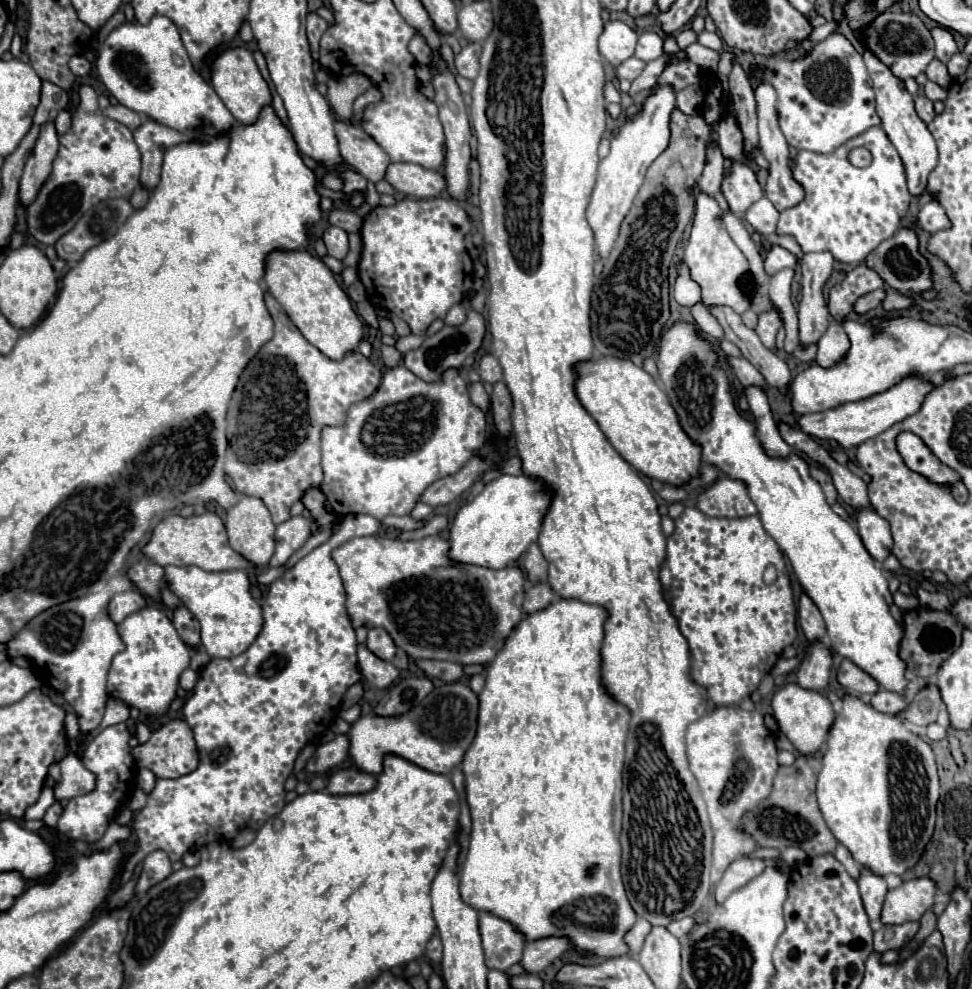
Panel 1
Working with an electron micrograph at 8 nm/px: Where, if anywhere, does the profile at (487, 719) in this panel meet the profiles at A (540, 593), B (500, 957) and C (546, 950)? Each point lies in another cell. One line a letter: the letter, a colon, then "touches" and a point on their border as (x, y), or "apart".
A: touches (539, 609)
B: touches (506, 920)
C: touches (554, 935)

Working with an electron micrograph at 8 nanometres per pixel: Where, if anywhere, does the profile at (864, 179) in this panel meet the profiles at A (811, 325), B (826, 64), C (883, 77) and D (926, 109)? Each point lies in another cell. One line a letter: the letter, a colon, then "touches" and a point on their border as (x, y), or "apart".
A: touches (822, 252)
B: touches (839, 145)
C: touches (899, 158)
D: apart

